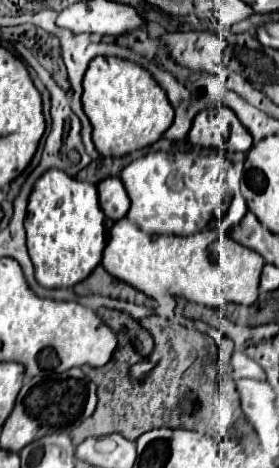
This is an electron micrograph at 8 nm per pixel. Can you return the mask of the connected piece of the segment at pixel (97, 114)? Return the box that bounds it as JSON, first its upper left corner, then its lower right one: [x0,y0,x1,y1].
[82,56,174,156]

